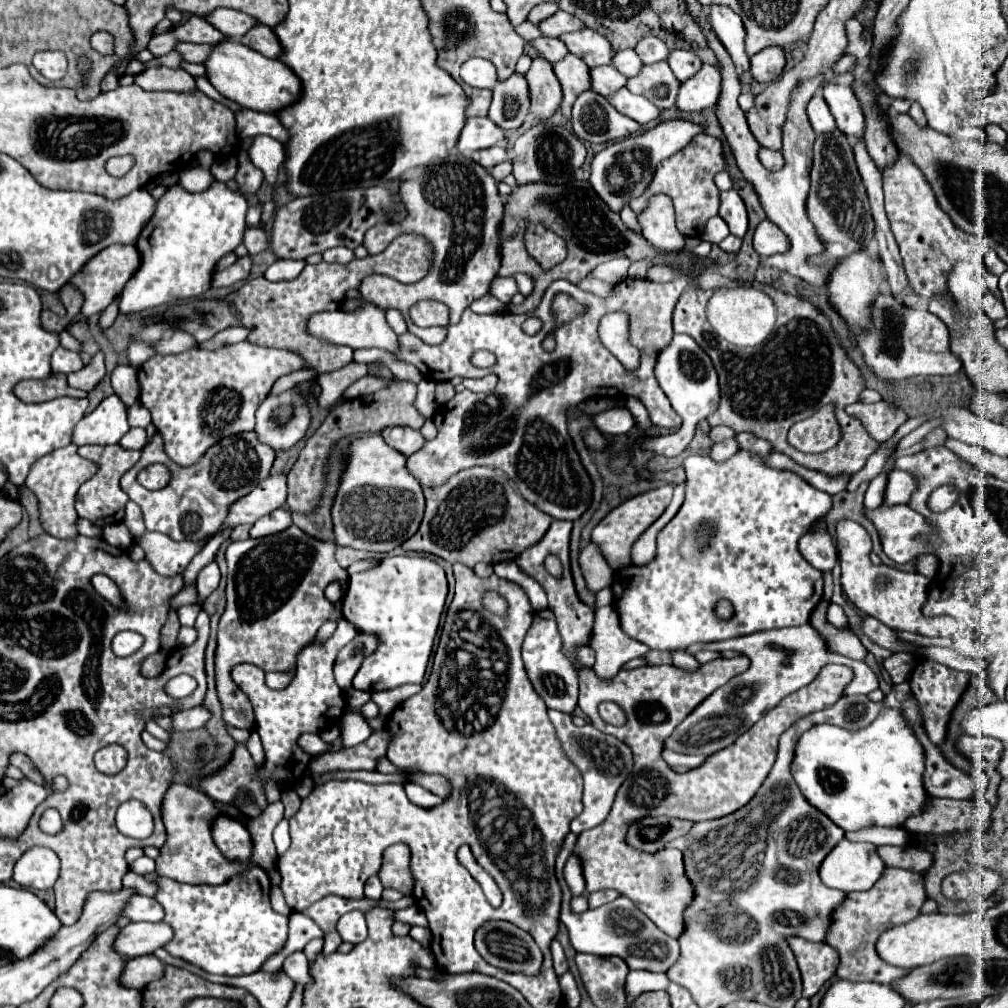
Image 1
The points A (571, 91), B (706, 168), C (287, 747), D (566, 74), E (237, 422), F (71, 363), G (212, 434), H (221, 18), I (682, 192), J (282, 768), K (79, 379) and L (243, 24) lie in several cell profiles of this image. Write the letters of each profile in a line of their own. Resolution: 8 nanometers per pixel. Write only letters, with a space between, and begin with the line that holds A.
A D
B I
C J
E G
F
H L
K

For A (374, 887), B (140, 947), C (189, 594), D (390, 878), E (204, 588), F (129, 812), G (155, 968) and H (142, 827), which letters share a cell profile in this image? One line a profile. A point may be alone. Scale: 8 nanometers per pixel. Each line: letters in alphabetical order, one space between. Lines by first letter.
A
B
C
D
E
F H
G

